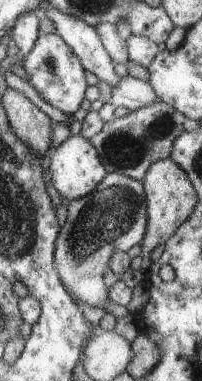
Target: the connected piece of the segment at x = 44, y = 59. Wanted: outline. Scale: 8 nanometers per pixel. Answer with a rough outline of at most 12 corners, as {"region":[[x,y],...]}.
{"region":[[39,35],[22,60],[29,84],[67,117],[88,87],[59,35]]}

